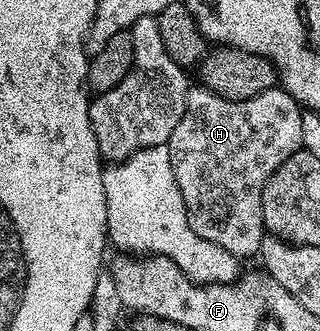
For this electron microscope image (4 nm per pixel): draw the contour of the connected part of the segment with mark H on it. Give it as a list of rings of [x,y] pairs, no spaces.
[[[194,87],[189,90],[186,110],[176,125],[169,141],[172,171],[184,199],[188,223],[200,239],[224,247],[239,259],[257,258],[264,236],[262,223],[262,196],[268,179],[278,170],[280,163],[296,150],[303,148],[302,118],[304,110],[285,89],[265,89],[260,95],[243,101],[229,101],[210,89]]]

